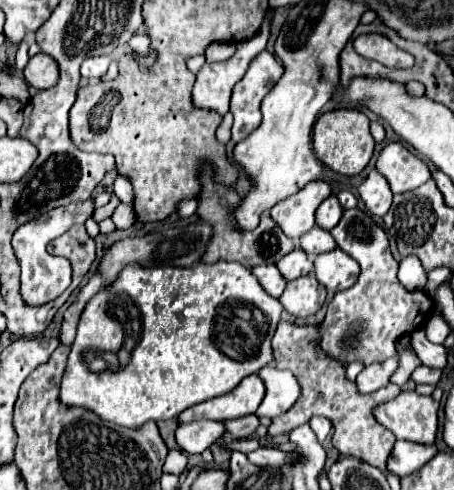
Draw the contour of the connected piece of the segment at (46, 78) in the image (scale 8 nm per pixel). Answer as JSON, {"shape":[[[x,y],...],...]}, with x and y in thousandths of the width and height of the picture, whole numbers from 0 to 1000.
{"shape":[[[81,108],[77,116],[64,120],[51,149],[64,173],[81,182],[108,182],[130,161],[130,129],[104,108]]]}

